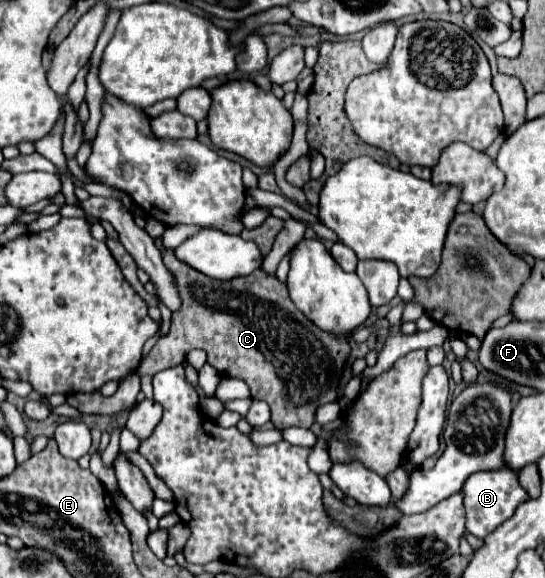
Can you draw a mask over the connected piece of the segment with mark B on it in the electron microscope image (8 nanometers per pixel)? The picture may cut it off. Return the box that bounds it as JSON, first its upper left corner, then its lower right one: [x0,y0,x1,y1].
[462,468,528,538]

